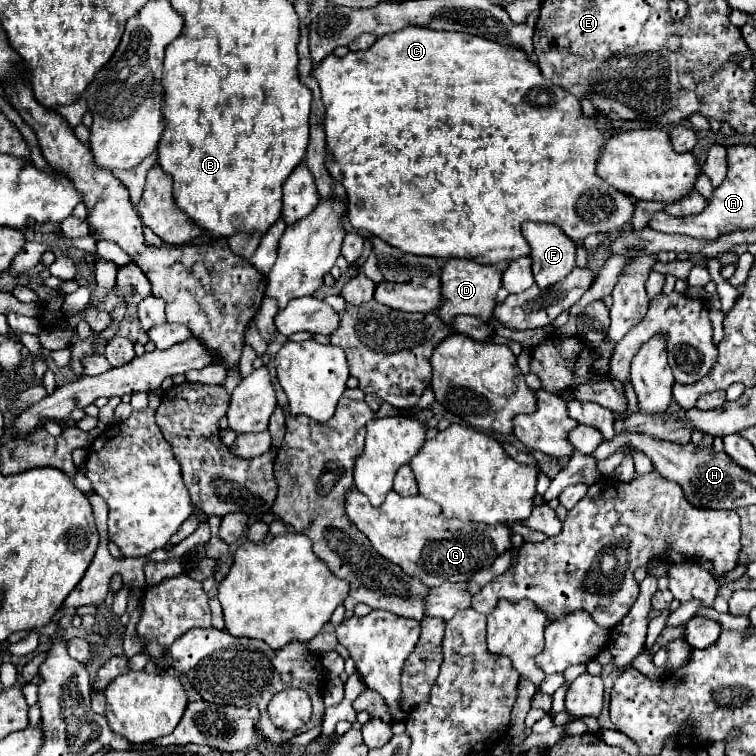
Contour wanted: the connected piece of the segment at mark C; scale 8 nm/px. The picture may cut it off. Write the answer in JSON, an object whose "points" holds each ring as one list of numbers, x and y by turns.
{"points":[[409,26,401,32,395,32,395,34,385,34,383,38,377,40,377,44,373,44,373,48,365,50,365,52,349,52,347,56,327,56,319,66,315,66,313,70,313,78,319,82,319,88,323,92,323,104,325,104,325,134,327,134,327,152,331,154,333,158,333,164,329,164,329,160,325,162,327,170,331,172,331,176,335,174,339,178,339,182,345,186,347,190,347,206,349,206,349,220,353,224,353,228,357,230,367,230,371,232,373,236,381,238,383,242,395,246,395,248,401,248,403,252,409,252,409,254,417,254,417,256,433,256,433,258,469,258,469,260,475,260,479,264,497,264,501,260,515,260,515,258,521,258,521,256,527,256,529,254,529,244,525,240,525,236,521,234,521,224,527,222,527,220,533,220,533,222,553,222,557,226,561,226,561,230,575,242,581,242,585,240,589,234,595,234,595,232,613,232,617,228,625,228,631,214,633,214,633,200,623,196,623,192,617,192,615,188,611,188,605,180,601,180,597,174,595,174,595,160,605,144,605,138,601,136,601,132,597,130,595,126,595,120,593,118,587,118,583,116,581,112,581,106,579,106,579,100,575,96,569,96,569,92,565,92,563,88,557,88,553,84,549,84,549,80,545,80,537,68,537,64,529,58,525,58,525,54,519,50,519,48,505,48,497,42,491,42,491,40,485,40,485,38,479,38,479,36,471,36,471,34,463,34,463,32,441,32,441,30,429,30,429,28,419,28,419,26]]}

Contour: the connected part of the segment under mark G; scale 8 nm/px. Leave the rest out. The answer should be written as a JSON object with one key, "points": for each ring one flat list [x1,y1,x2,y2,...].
{"points":[[355,488,347,492,347,516,349,520,371,540,373,548,387,558,389,562,401,566,409,576,419,578,425,586,441,586,445,582,467,582,473,572,481,568,489,568,495,558,511,548,511,528,509,524,477,524,477,522,459,522,459,520,445,520,441,516,441,506,433,504,431,500,421,500,421,496,401,498,393,490,387,494,381,508,373,508,361,492]]}

